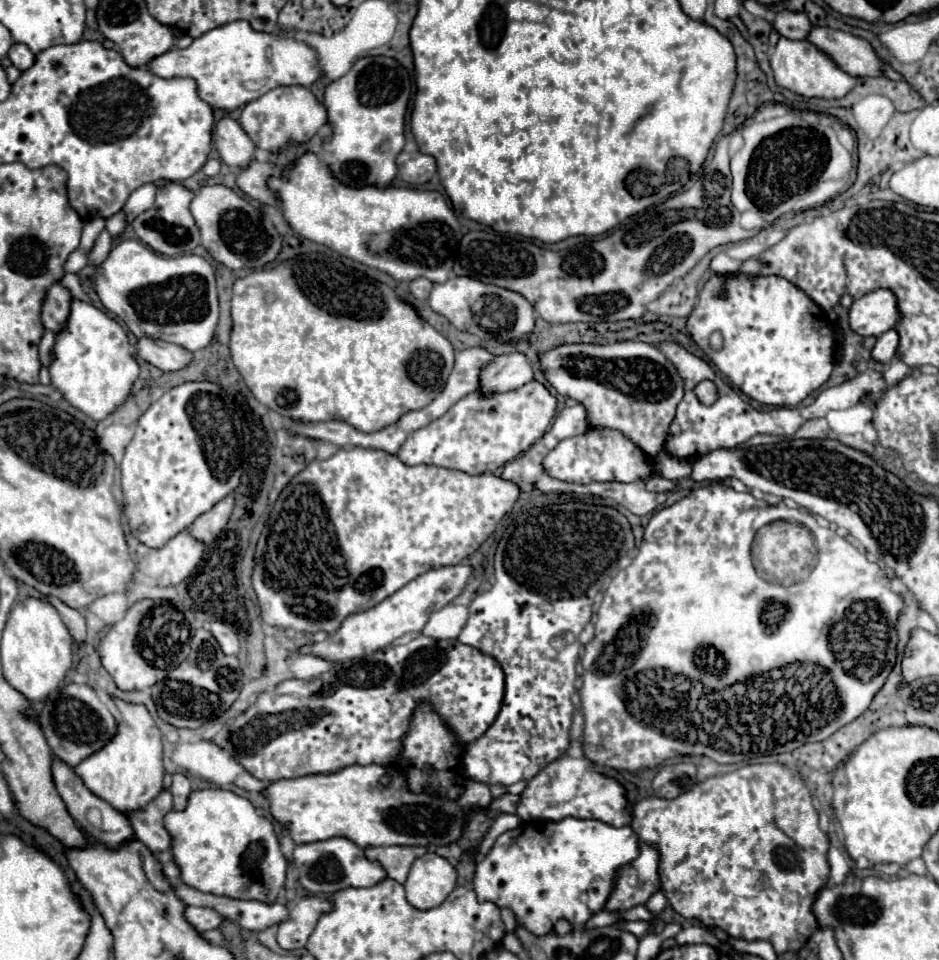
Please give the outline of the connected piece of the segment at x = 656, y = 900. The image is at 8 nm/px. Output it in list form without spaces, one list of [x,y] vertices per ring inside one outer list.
[[[654,893],[650,899],[648,899],[648,903],[646,903],[646,909],[650,911],[650,913],[660,913],[660,911],[664,911],[666,909],[666,905],[668,905],[668,901],[664,899],[664,895],[662,893]]]

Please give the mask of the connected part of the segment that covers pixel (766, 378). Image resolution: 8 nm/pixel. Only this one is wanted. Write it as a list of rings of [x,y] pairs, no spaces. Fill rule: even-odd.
[[[744,273],[712,275],[698,295],[698,305],[688,315],[686,331],[736,389],[764,405],[798,405],[810,393],[820,389],[834,369],[834,325],[830,323],[828,315],[800,287],[792,285],[784,277],[748,277]],[[714,331],[720,331],[724,337],[724,347],[718,351],[708,345],[708,337]]]

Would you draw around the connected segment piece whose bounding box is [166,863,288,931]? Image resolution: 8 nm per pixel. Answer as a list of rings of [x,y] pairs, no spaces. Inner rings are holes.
[[[170,863],[166,867],[168,867],[168,879],[172,879],[172,883],[176,883],[176,891],[180,891],[180,899],[184,899],[186,905],[212,907],[220,915],[224,915],[224,919],[236,921],[244,929],[264,931],[266,927],[272,927],[278,923],[276,915],[282,915],[280,921],[284,921],[288,915],[288,907],[280,905],[280,901],[274,901],[274,903],[264,903],[264,901],[254,901],[254,899],[244,901],[244,899],[216,897],[216,895],[208,895],[208,893],[196,891],[196,889],[190,889],[184,883],[180,883],[180,879],[178,879],[180,871],[174,863]]]

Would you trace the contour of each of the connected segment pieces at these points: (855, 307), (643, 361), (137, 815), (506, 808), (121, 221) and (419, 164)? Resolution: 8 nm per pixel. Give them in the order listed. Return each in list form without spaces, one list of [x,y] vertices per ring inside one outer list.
[[[878,289],[852,301],[850,325],[862,337],[868,335],[878,337],[896,327],[898,321],[900,309],[896,295],[890,289]]]
[[[638,341],[612,345],[572,343],[540,353],[538,361],[546,381],[560,395],[586,405],[588,419],[594,427],[618,429],[648,459],[660,455],[668,425],[684,397],[684,381],[662,351]]]
[[[162,789],[156,799],[152,799],[146,807],[136,811],[126,811],[132,831],[142,843],[148,843],[152,851],[164,851],[170,849],[170,835],[164,831],[164,815],[172,811],[172,795],[170,789]]]
[[[502,795],[492,801],[492,809],[500,811],[500,813],[514,813],[516,803],[518,803],[518,795]]]
[[[118,211],[116,215],[110,217],[110,235],[112,235],[112,239],[120,237],[126,227],[128,227],[128,219],[126,219],[124,211]]]
[[[420,151],[416,153],[400,153],[396,157],[398,175],[402,181],[410,185],[424,185],[436,175],[436,159],[432,155],[424,155]]]

